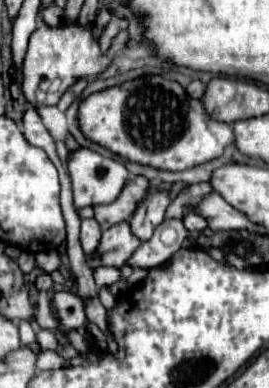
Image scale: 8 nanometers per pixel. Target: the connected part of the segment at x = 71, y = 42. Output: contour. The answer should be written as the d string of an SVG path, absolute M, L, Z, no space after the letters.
M40 24L36 28L36 32L30 36L28 52L26 52L26 58L24 58L24 64L22 64L22 72L24 72L22 92L24 92L26 100L36 102L38 106L54 106L54 104L58 104L60 96L78 78L100 74L112 62L114 52L126 46L128 34L126 34L126 30L122 30L114 38L110 50L106 54L100 54L100 46L98 46L98 42L92 40L90 30L92 30L92 26L80 28L78 24L74 24L74 26L62 24L60 28L48 28L46 24Z

